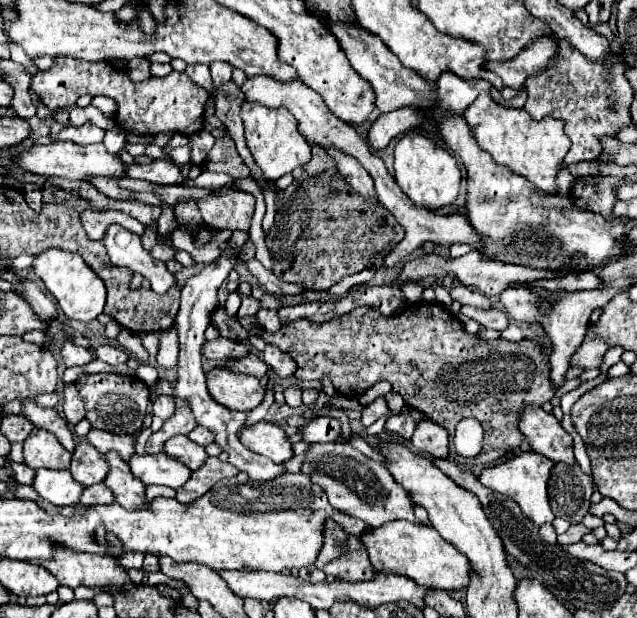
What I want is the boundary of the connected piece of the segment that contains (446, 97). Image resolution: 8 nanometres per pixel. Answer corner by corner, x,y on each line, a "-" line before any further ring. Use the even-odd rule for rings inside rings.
442,73
438,79
438,107
460,115
478,97
478,93
488,91
488,87
492,85
482,79
466,81
454,73

